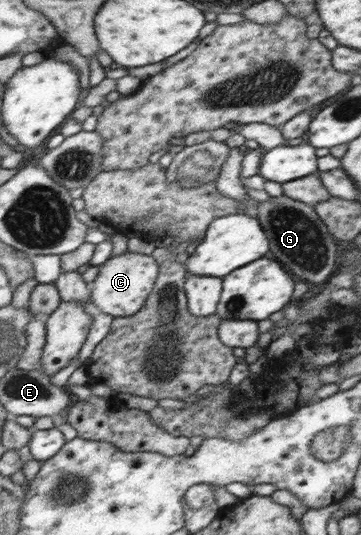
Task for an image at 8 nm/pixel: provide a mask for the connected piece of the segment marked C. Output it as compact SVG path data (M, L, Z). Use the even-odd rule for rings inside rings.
M126 252L110 257L100 266L100 270L91 284L91 299L101 313L118 317L130 317L137 314L149 301L149 295L157 285L161 267L152 255Z

